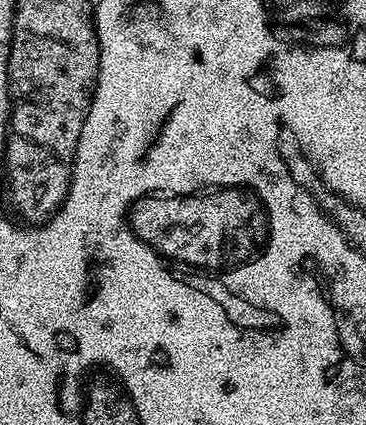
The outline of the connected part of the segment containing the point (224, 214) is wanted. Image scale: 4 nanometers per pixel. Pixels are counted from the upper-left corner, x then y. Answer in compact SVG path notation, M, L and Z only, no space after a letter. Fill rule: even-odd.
M215 189L200 195L150 195L133 206L128 218L133 234L156 253L182 266L198 265L201 271L228 271L244 265L264 246L269 235L270 218L264 205L248 189Z

